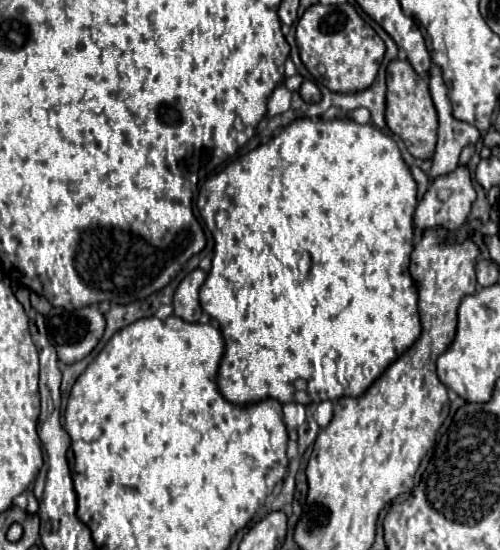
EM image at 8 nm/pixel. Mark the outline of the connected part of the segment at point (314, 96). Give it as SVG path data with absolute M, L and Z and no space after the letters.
M303 81L301 89L299 89L299 95L305 103L319 103L321 101L321 93L319 93L319 89L313 81Z

